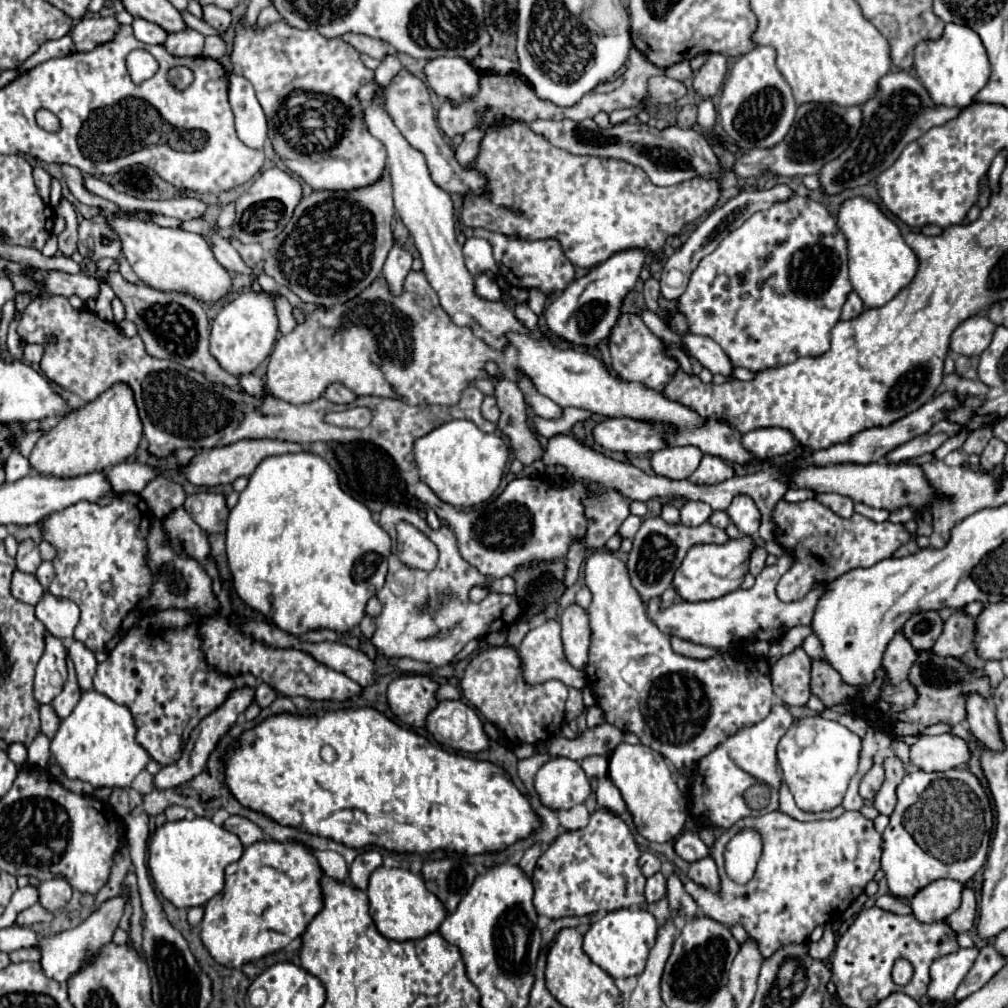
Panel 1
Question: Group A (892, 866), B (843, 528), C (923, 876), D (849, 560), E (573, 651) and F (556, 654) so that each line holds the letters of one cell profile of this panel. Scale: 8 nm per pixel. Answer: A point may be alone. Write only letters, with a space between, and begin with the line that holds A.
A C
B D
E
F

